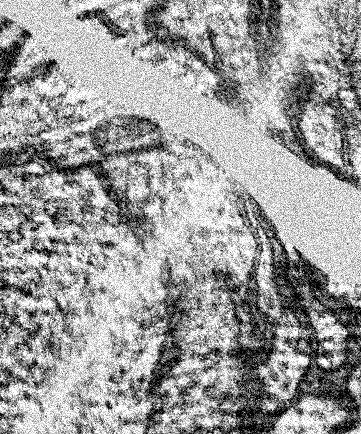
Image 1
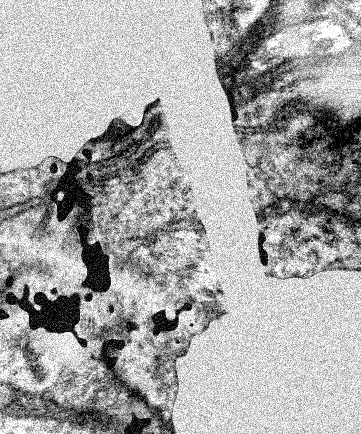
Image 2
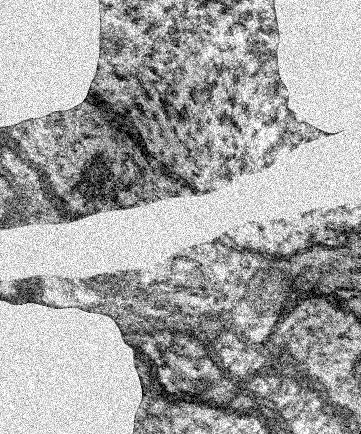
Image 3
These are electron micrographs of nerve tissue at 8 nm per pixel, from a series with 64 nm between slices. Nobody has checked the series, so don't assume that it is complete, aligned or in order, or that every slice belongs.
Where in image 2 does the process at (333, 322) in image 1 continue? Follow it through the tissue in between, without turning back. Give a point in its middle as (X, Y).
(326, 35)

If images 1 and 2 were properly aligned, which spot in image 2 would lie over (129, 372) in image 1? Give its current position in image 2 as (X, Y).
(349, 252)

